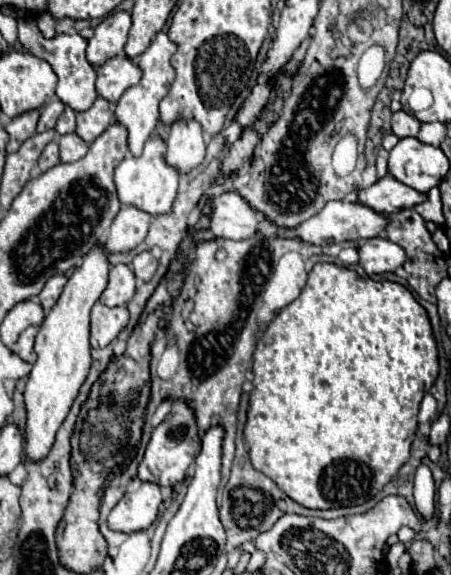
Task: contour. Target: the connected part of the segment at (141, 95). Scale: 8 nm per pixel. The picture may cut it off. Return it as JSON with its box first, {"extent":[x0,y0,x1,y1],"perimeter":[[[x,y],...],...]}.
{"extent":[114,32,174,156],"perimeter":[[[164,32],[156,34],[156,38],[148,46],[148,50],[138,60],[138,68],[142,70],[140,82],[136,86],[128,88],[116,104],[116,110],[114,110],[116,124],[120,124],[128,130],[128,148],[134,156],[142,154],[144,142],[152,136],[152,132],[158,124],[158,104],[166,96],[166,90],[170,88],[170,82],[174,82],[174,68],[170,66],[172,54],[174,54],[174,42],[170,42]]]}

